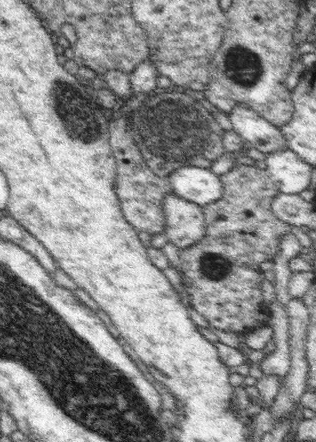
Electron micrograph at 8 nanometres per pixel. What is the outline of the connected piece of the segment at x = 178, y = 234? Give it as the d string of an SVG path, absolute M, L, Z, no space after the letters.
M169 190L164 195L162 207L165 214L164 235L170 243L186 249L204 237L206 222L200 205Z

